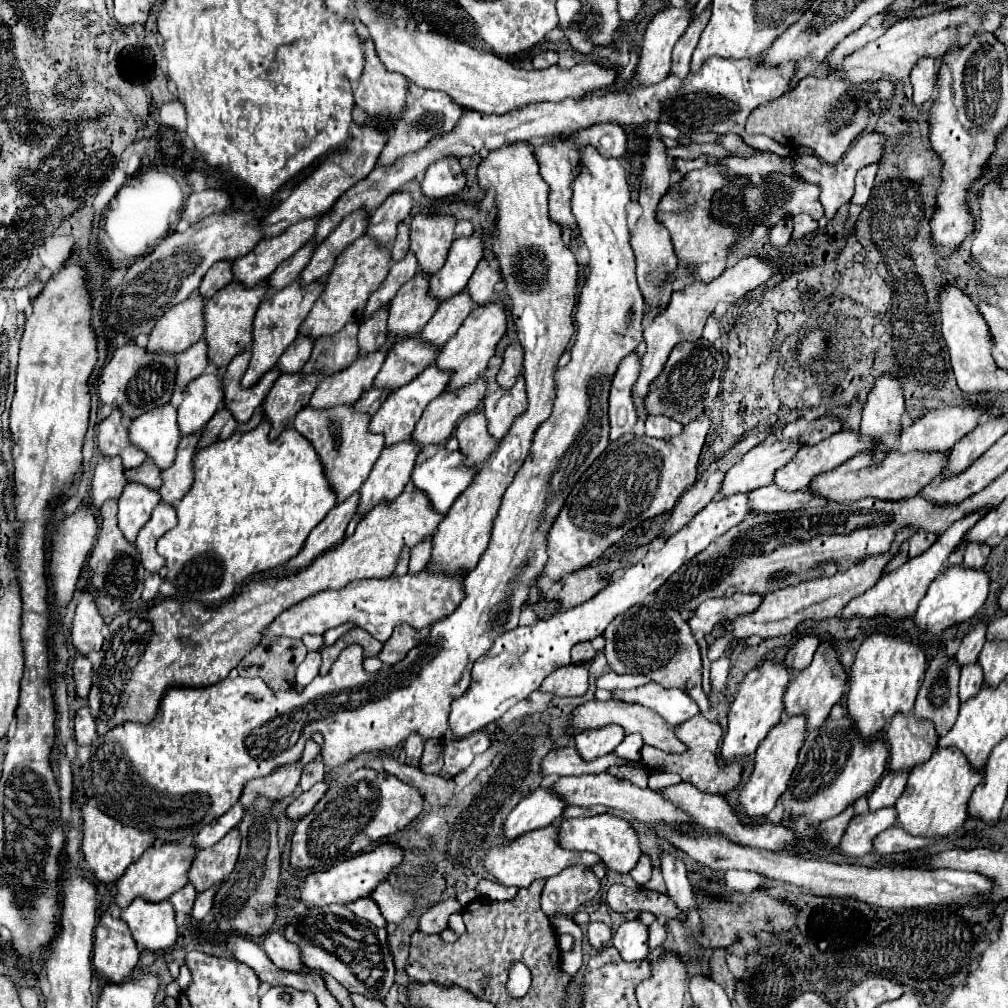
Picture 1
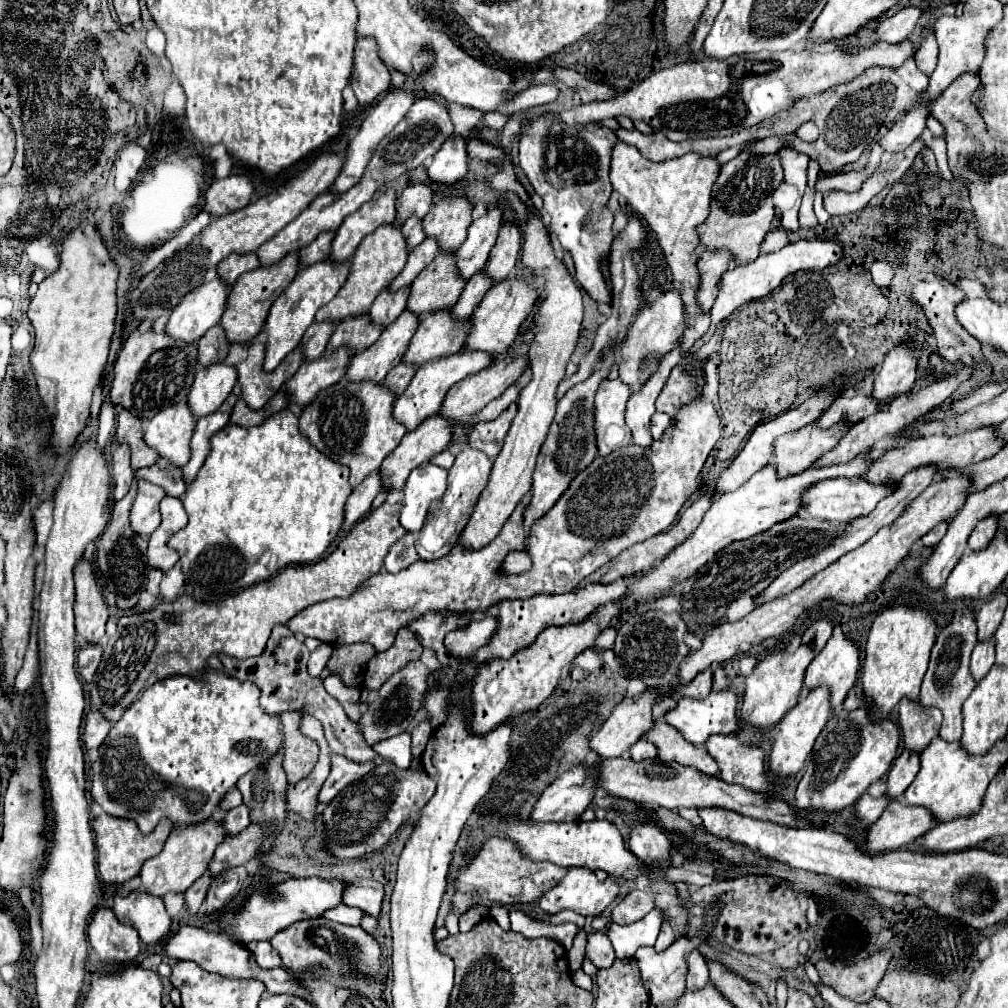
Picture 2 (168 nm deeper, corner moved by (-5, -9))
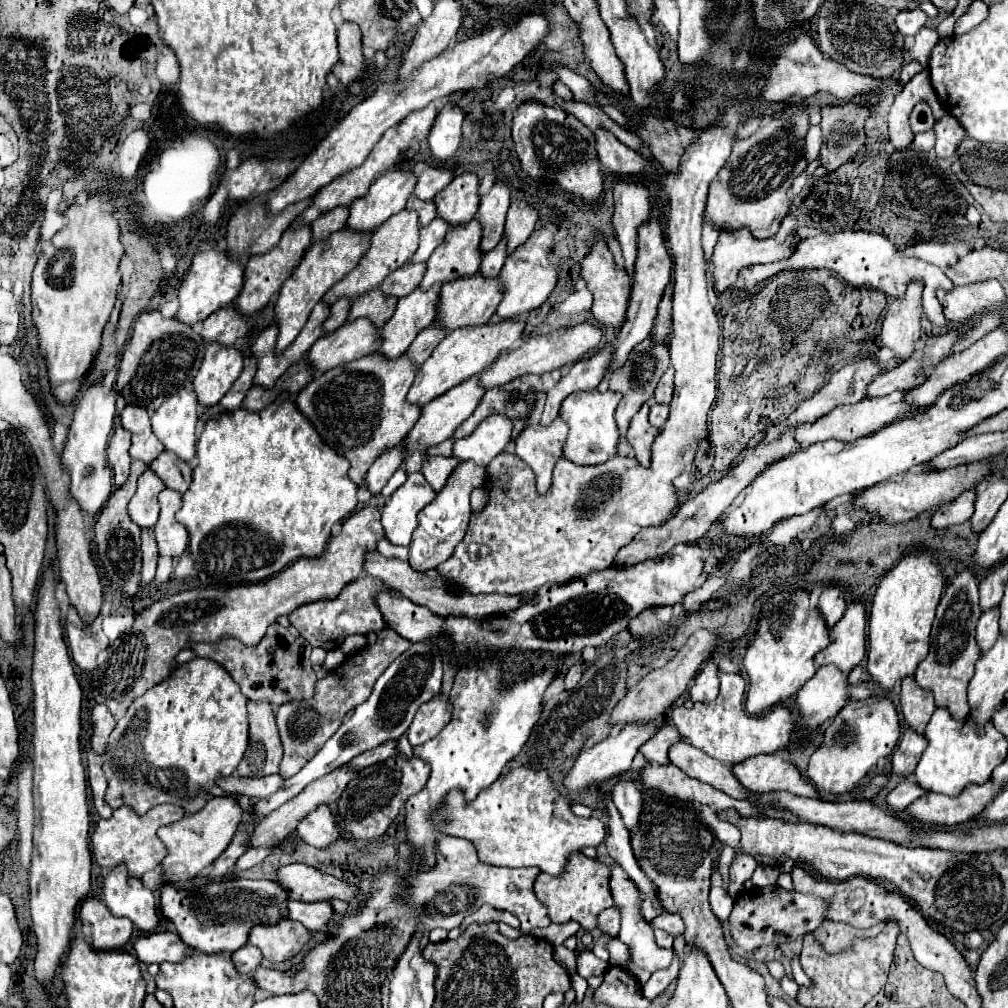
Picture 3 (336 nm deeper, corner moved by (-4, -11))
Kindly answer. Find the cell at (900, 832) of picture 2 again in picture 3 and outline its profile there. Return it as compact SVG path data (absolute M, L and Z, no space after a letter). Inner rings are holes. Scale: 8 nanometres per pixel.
M992 780L982 786L968 784L968 788L964 788L964 792L954 798L928 792L908 806L906 812L926 826L954 826L976 818L980 808L984 808L984 804L988 804L996 792L1000 792L1000 784L992 784Z

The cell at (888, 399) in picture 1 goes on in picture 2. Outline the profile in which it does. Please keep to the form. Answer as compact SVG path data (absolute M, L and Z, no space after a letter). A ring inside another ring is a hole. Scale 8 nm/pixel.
M905 346L893 348L883 362L879 376L875 378L873 398L877 398L877 412L885 412L893 398L905 396L913 390L915 382L915 360L911 350Z

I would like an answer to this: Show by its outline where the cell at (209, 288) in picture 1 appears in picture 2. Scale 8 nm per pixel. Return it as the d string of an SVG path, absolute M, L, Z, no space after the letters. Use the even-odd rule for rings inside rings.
M231 254L229 258L225 258L219 266L217 266L217 274L219 278L227 284L233 286L235 280L243 274L243 272L251 272L259 266L257 256L255 254Z

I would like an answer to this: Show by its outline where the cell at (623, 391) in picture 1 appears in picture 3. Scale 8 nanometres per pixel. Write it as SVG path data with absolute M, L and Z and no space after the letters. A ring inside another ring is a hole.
M574 392L564 400L560 406L560 418L568 424L568 440L564 446L564 458L580 464L580 466L594 466L610 460L616 454L616 442L618 442L618 428L614 420L614 410L620 402L618 392Z

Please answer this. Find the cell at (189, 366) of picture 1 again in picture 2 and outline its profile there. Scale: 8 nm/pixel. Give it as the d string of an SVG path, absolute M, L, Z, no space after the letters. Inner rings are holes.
M213 326L197 344L197 362L199 366L207 368L211 364L221 364L227 356L229 344L221 326Z

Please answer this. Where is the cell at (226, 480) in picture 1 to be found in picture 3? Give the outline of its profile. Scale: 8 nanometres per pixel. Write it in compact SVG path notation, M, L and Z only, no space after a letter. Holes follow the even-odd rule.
M282 392L274 404L260 412L238 408L236 412L224 412L220 420L208 420L196 450L198 466L194 468L190 488L182 496L184 500L176 512L176 520L190 532L190 554L198 564L202 584L232 588L260 582L298 558L320 556L332 526L352 514L358 504L358 486L348 478L348 460L320 440L288 392Z

